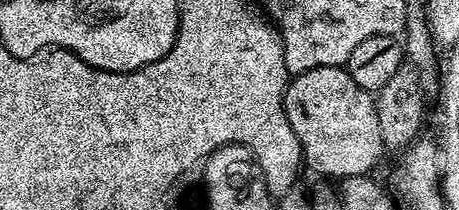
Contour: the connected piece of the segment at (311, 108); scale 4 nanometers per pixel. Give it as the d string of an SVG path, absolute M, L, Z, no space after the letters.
M313 67L313 71L292 76L283 96L283 106L289 127L293 127L303 144L304 162L324 178L368 176L385 154L375 97L357 87L346 68Z

